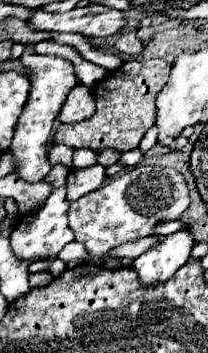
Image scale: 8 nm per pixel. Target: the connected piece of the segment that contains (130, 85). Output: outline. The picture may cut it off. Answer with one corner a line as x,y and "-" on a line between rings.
141,58
129,60
121,68
107,72
105,78
91,88
97,102
95,116
77,124
61,124
53,136
53,142
65,144
69,148
89,148
93,152
101,152
103,148
111,148
117,152
135,150
145,132
153,126
155,96
167,84
169,70
171,64
165,60

